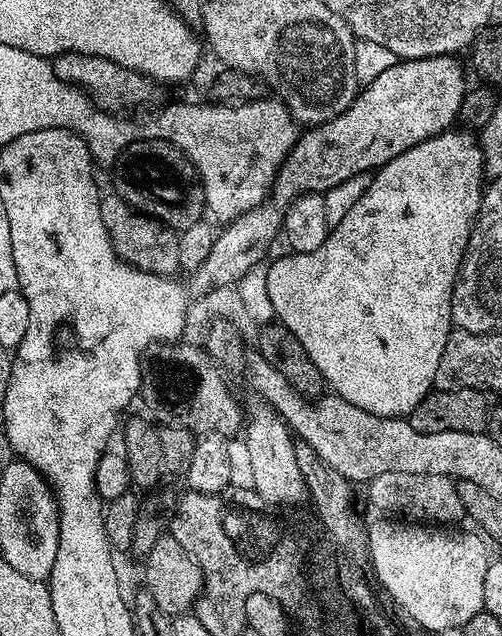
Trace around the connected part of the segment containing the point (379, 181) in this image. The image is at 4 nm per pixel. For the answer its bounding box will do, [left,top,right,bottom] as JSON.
[266,131,486,418]

